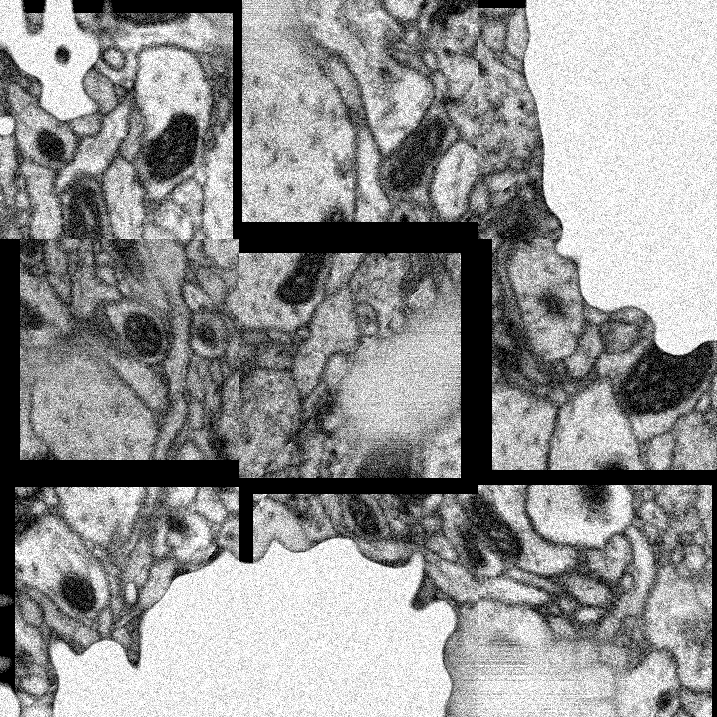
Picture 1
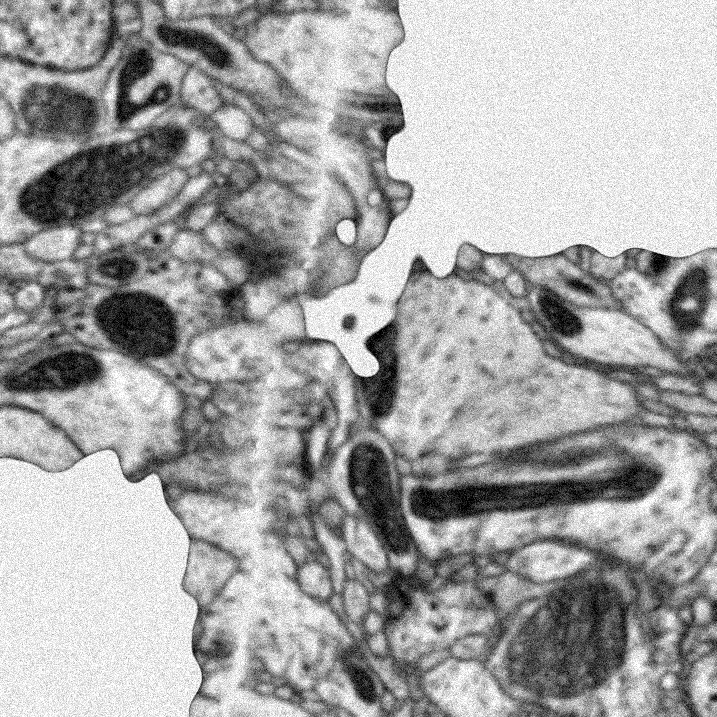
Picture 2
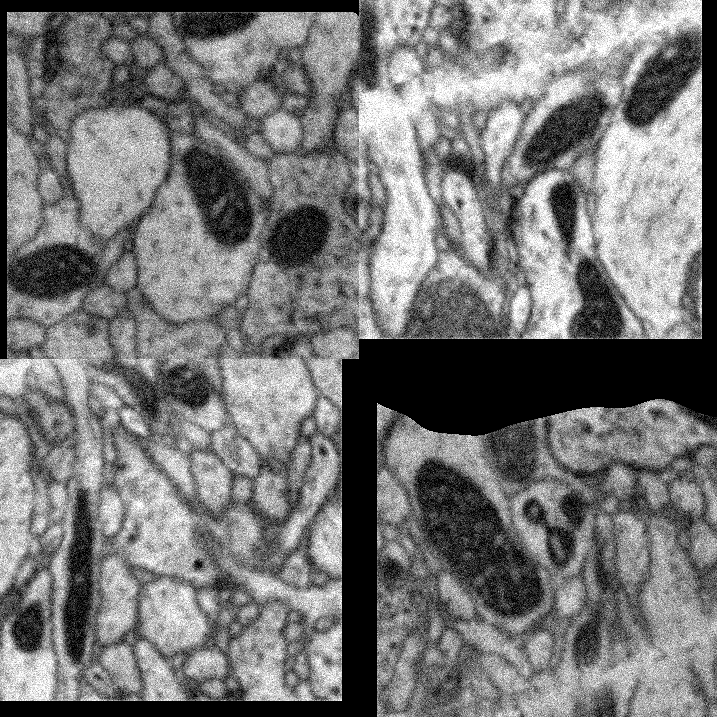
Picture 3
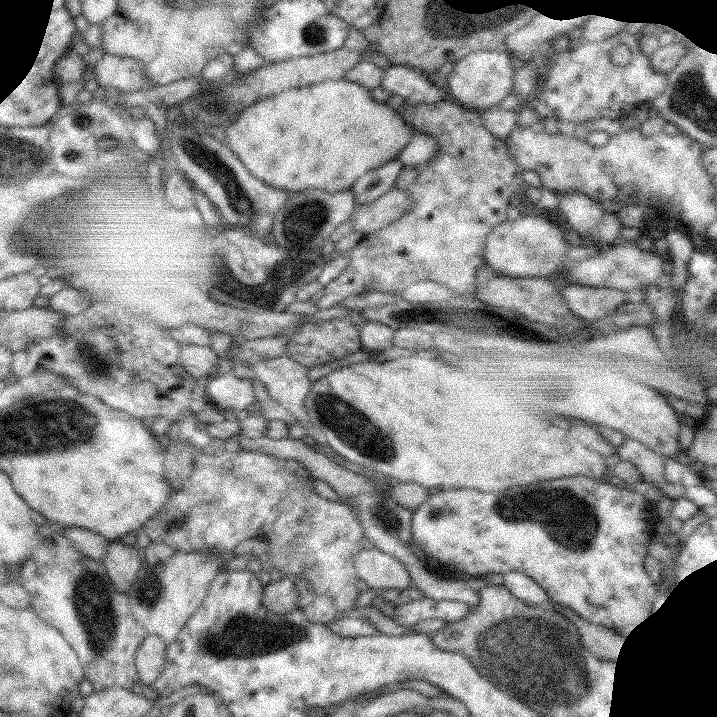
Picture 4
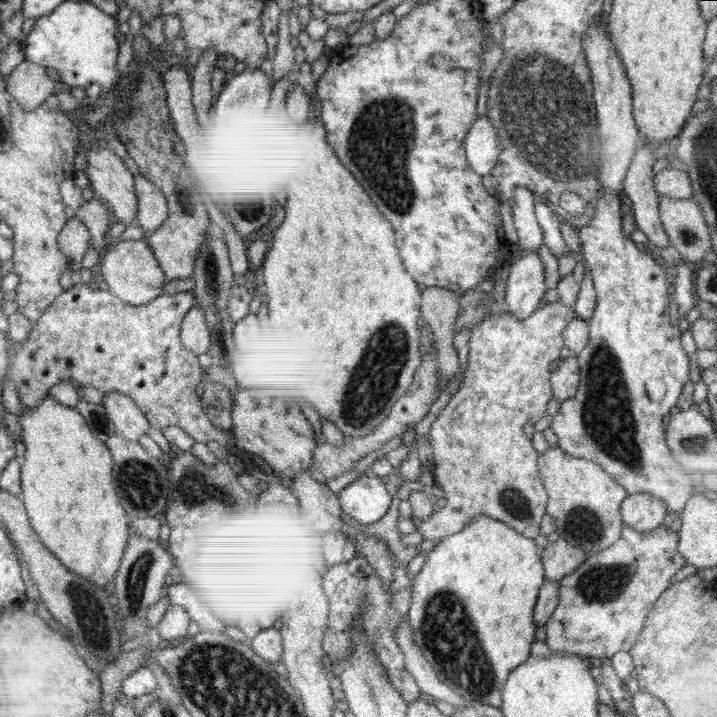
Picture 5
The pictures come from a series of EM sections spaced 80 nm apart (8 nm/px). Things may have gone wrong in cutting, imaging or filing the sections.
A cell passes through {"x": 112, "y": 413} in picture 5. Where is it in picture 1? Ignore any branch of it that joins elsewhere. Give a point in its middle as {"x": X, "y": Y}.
{"x": 47, "y": 227}

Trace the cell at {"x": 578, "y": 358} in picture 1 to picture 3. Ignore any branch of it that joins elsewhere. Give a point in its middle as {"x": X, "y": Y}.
{"x": 121, "y": 277}

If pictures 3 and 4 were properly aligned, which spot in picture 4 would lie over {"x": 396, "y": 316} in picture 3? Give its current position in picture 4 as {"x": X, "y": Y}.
{"x": 516, "y": 710}

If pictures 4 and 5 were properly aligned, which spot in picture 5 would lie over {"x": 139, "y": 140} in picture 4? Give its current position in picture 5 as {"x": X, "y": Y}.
{"x": 151, "y": 682}

